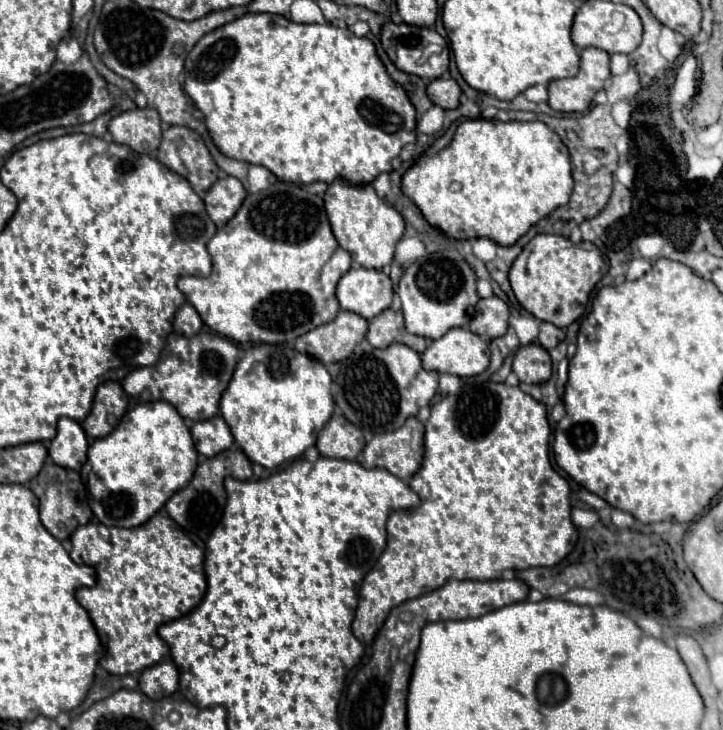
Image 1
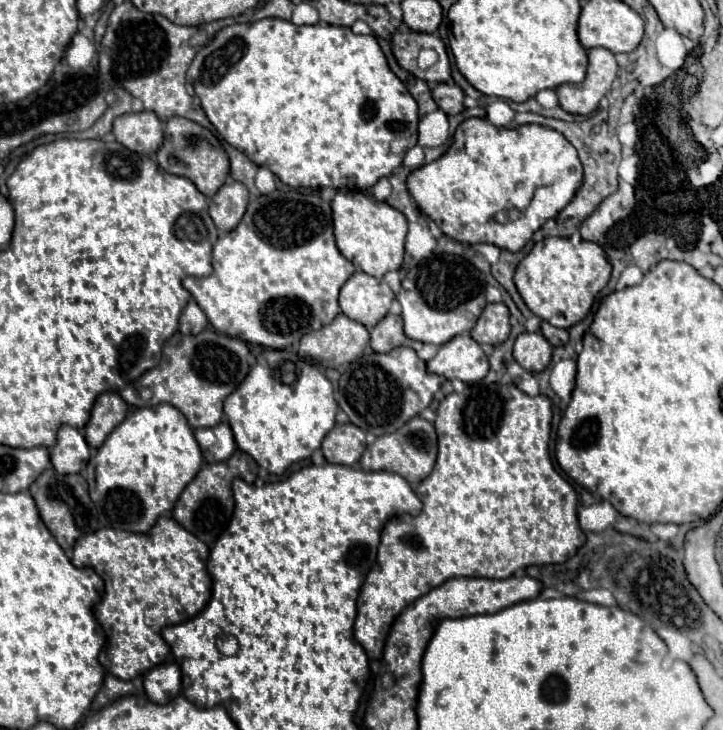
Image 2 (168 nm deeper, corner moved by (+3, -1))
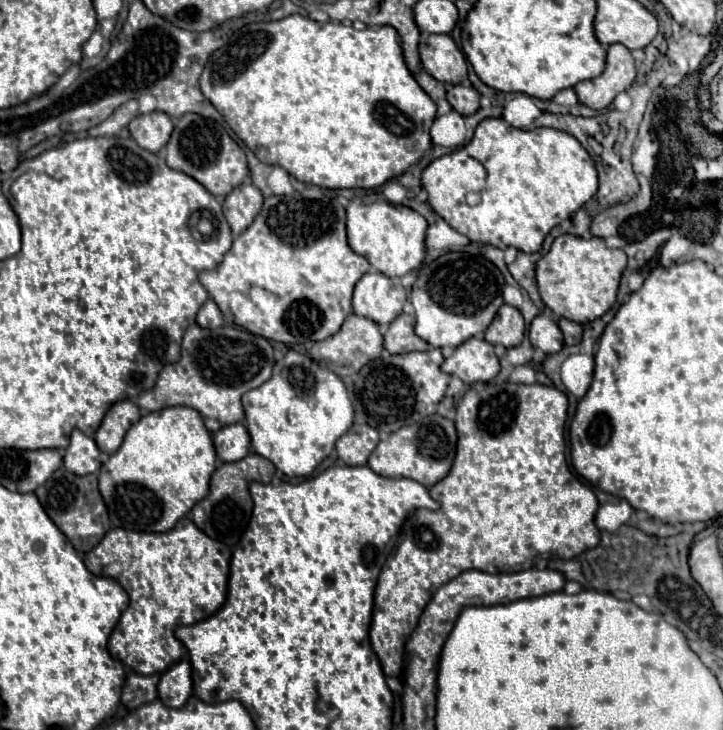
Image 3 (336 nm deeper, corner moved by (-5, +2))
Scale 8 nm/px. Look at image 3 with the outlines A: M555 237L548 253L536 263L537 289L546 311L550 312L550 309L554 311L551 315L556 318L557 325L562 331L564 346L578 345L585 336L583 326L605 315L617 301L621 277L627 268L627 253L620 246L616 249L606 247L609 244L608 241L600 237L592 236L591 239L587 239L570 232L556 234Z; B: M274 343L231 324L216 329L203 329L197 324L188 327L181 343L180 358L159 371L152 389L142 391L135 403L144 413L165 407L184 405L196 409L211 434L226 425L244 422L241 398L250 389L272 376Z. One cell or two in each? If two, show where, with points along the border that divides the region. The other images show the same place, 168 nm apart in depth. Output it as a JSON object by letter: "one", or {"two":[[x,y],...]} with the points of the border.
{"A":{"two":[[556,318],[567,318],[578,322],[582,326]]},"B":"one"}

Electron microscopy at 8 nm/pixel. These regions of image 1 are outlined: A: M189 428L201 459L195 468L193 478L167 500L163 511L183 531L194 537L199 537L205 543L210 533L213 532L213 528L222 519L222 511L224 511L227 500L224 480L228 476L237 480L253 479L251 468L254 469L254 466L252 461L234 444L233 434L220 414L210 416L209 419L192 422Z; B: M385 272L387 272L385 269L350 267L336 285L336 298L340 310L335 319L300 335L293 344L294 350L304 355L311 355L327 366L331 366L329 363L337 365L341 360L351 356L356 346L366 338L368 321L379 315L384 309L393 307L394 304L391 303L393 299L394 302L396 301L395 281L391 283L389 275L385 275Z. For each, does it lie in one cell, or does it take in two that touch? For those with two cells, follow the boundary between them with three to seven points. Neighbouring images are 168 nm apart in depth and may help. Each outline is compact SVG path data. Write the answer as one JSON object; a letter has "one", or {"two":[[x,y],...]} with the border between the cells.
{"A":{"two":[[234,445],[213,456],[201,457]]},"B":{"two":[[340,310],[356,312],[367,321]]}}

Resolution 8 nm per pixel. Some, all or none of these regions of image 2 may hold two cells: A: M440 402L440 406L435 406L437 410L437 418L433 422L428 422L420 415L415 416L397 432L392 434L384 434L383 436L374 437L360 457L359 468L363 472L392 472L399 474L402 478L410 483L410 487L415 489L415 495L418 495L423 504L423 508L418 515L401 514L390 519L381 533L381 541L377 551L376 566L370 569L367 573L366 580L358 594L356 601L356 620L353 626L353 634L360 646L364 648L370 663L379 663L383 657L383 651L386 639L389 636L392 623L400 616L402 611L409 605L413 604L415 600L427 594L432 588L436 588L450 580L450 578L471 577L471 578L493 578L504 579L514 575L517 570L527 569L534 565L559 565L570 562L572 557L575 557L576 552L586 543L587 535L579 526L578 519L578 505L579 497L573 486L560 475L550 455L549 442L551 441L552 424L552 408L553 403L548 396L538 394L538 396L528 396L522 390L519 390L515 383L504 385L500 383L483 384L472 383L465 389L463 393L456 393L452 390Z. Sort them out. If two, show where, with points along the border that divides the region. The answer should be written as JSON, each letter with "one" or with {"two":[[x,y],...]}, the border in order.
{"A":{"two":[[434,423],[437,437],[436,459],[431,472],[415,489]]}}

